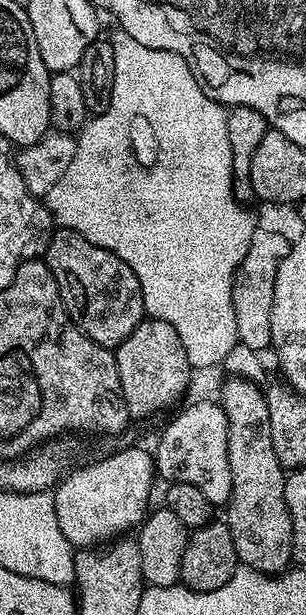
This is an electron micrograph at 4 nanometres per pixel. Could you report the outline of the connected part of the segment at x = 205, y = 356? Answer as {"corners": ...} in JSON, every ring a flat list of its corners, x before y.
{"corners":[[116,29,116,30,113,30,113,31,114,31,114,33,113,33,113,35,110,35,110,42,111,42,111,45,112,45,112,48,113,48,113,49,114,49,114,93,110,93,110,105,109,105,109,106,108,106,108,108,107,108,107,109,105,109,105,110,104,110,104,111,103,111,103,112,102,112,102,114,100,114,100,115,93,115,93,116,91,116,91,118,89,118,89,120,88,120,88,122,87,122,87,123,85,123,85,124,84,124,84,126,83,126,83,127,81,127,81,128,80,128,80,130,79,130,79,132,78,132,78,134,77,134,77,135,76,135,76,148,75,148,75,149,74,149,74,158,72,158,72,159,71,159,71,160,70,160,70,166,69,166,69,167,67,167,67,168,66,168,66,173,62,173,62,177,61,177,61,178,60,178,60,180,59,180,59,181,57,181,57,183,56,183,56,184,55,184,55,185,54,185,54,189,50,189,50,193,49,193,49,194,48,194,48,196,46,196,46,206,47,206,47,209,48,209,48,212,49,212,49,213,50,213,50,214,51,214,51,215,52,215,52,221,53,221,53,224,55,224,55,226,56,226,56,227,57,227,57,228,60,228,60,229,63,229,63,230,66,230,66,231,76,231,76,232,77,232,77,233,79,233,79,234,80,234,80,235,81,235,81,236,82,236,82,237,86,237,86,241,90,241,90,242,91,242,91,243,93,243,93,244,94,244,94,245,98,245,98,246,99,246,99,247,101,247,101,248,102,248,102,249,106,249,106,250,107,250,107,251,113,251,113,252,114,252,114,253,115,253,115,255,116,255,116,256,118,256,118,258,119,258,119,259,121,259,121,260,122,260,122,261,126,261,126,265,130,265,130,269,134,269,134,277,138,277,138,285,139,285,139,286,140,286,140,288,141,288,141,289,142,289,142,301,143,301,143,302,144,302,144,314,145,314,145,316,147,316,147,318,149,318,149,319,157,319,157,320,158,320,158,321,166,321,166,325,174,325,174,330,175,330,175,331,177,331,177,333,178,333,178,337,182,337,182,349,186,349,186,357,187,357,187,358,188,358,188,360,189,360,189,361,190,361,190,365,191,365,191,366,192,366,192,367,193,367,193,369,200,369,200,367,216,367,216,366,218,366,218,365,219,365,219,363,220,363,220,362,222,362,222,361,223,361,223,359,224,359,224,358,226,358,226,357,227,357,227,355,228,355,228,354,230,354,230,353,231,353,231,351,232,351,232,350,234,350,234,349,235,349,235,350,237,350,237,347,238,347,238,325,237,325,237,324,236,324,236,322,235,322,235,321,234,321,234,301,233,301,233,300,232,300,232,286,233,286,233,285,234,285,234,277,235,277,235,276,236,276,236,270,238,270,238,268,240,268,240,266,241,266,241,265,242,265,242,257,246,257,246,249,250,249,250,237,254,237,254,233,255,233,255,232,256,232,256,231,257,231,257,229,258,229,258,223,256,223,256,219,255,219,255,217,254,217,254,216,252,216,252,215,251,215,251,213,250,213,250,212,248,212,248,210,249,210,249,208,248,208,248,207,247,207,247,206,245,206,245,204,243,204,243,203,241,203,241,202,240,202,240,200,239,200,239,199,237,199,237,197,236,197,236,194,235,194,235,193,234,193,234,192,233,192,233,191,232,191,232,162,231,162,231,161,230,161,230,140,229,140,229,139,228,139,228,135,227,135,227,130,226,130,226,117,227,117,227,116,228,116,228,111,227,111,227,110,226,110,226,108,225,108,225,106,224,106,224,104,223,104,223,103,219,103,219,102,218,102,218,101,214,101,214,100,213,100,213,99,211,99,211,98,210,98,210,97,209,97,209,95,208,95,208,94,206,94,206,92,204,92,204,90,203,90,203,89,202,89,202,85,201,85,201,84,200,84,200,82,199,82,199,81,198,81,198,80,197,80,197,79,196,79,196,78,195,78,195,77,194,77,194,73,193,73,193,72,192,72,192,70,191,70,191,69,190,69,190,65,186,65,186,61,185,61,185,60,184,60,184,59,183,59,183,58,182,58,182,57,178,57,178,53,174,53,174,52,173,52,173,51,163,51,163,50,162,50,162,49,150,49,150,48,149,48,149,47,147,47,147,46,146,46,146,45,138,45,138,41,134,41,134,37,130,37,130,33,126,33,126,32,125,32,125,31,121,31,121,30,119,30,119,29]]}

